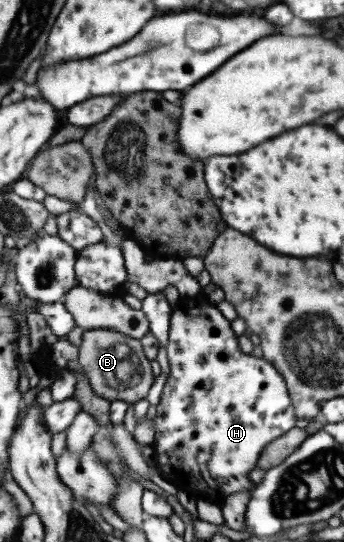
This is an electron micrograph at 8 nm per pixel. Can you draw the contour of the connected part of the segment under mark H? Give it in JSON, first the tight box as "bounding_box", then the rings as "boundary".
{"bounding_box":[153,307,298,508],"boundary":[[[195,307],[195,309],[173,310],[170,323],[170,338],[167,345],[167,357],[170,365],[169,376],[167,377],[157,410],[157,437],[153,446],[156,454],[155,466],[158,466],[159,473],[172,482],[179,490],[183,490],[195,498],[203,498],[214,503],[219,508],[227,501],[229,495],[239,491],[250,491],[252,495],[253,483],[251,483],[251,471],[257,468],[261,453],[267,445],[273,444],[275,440],[283,437],[291,429],[297,427],[298,417],[295,415],[294,402],[290,396],[290,387],[286,377],[277,369],[273,362],[265,357],[257,357],[254,354],[243,353],[240,348],[240,339],[232,328],[232,321],[223,317],[217,307]]]}

